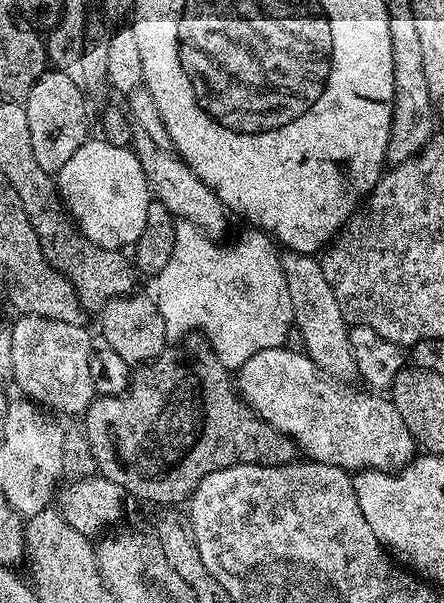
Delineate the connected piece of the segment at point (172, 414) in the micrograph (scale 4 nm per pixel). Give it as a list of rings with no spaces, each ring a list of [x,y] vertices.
[[[186,344],[167,345],[159,358],[139,365],[125,394],[117,398],[95,397],[84,415],[86,442],[98,465],[97,473],[142,502],[182,504],[206,474],[253,462],[259,466],[287,466],[300,454],[288,435],[272,428],[240,397],[231,371],[218,363],[209,345],[182,345]]]

